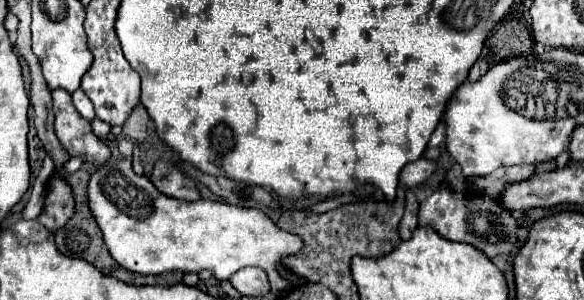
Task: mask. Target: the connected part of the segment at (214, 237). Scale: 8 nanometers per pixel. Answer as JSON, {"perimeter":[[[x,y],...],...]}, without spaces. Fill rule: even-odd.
{"perimeter":[[[124,159],[118,163],[104,163],[94,167],[84,163],[86,171],[90,171],[88,181],[88,209],[96,219],[104,245],[108,247],[112,259],[128,271],[142,273],[142,275],[158,275],[166,271],[184,271],[184,273],[198,273],[202,269],[210,269],[216,279],[230,279],[242,267],[260,267],[266,273],[276,273],[282,257],[296,253],[302,249],[302,241],[296,235],[278,229],[260,209],[244,209],[234,207],[218,201],[180,201],[162,195],[148,177],[136,175],[132,169],[132,161]]]}

